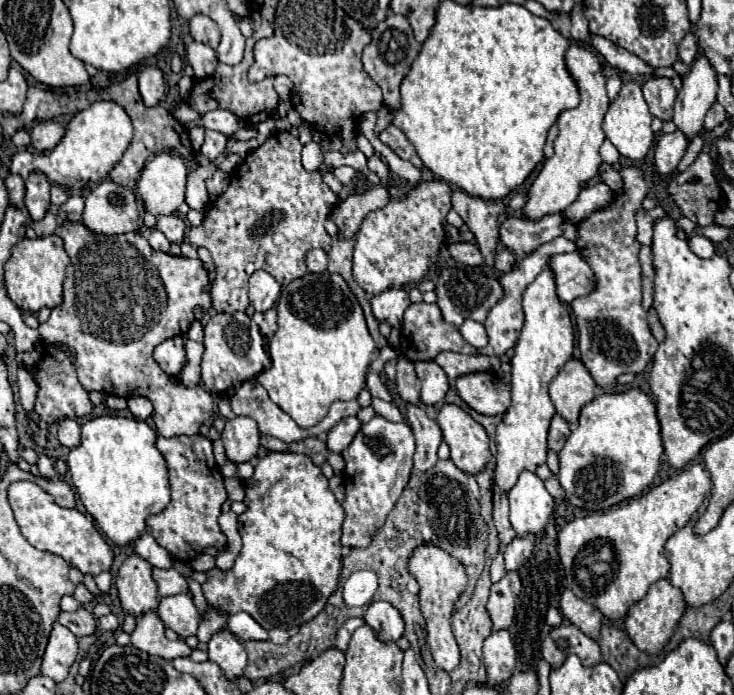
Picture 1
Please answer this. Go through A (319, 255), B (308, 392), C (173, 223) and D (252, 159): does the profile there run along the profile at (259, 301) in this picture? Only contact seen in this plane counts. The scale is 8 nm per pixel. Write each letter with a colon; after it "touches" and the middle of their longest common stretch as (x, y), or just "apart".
A: apart
B: touches (278, 297)
C: apart
D: touches (251, 275)

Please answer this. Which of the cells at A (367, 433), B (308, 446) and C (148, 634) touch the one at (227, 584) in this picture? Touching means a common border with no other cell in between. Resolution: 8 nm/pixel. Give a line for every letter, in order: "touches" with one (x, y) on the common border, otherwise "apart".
A: touches (342, 523)
B: touches (308, 457)
C: apart

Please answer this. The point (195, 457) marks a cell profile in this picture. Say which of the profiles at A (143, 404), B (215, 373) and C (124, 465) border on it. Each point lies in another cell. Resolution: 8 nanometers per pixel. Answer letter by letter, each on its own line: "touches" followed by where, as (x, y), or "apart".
A: apart
B: apart
C: touches (168, 482)

